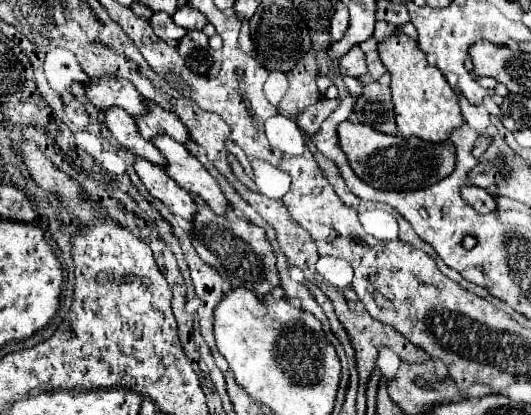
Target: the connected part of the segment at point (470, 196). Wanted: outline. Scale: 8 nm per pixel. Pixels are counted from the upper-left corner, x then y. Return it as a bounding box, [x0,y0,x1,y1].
[463,186,497,214]

